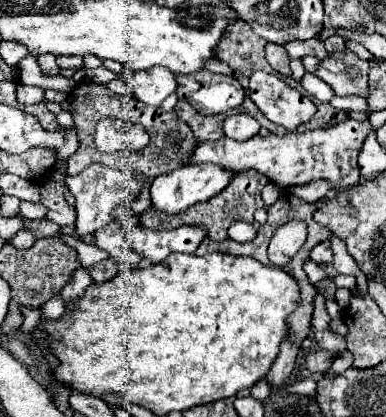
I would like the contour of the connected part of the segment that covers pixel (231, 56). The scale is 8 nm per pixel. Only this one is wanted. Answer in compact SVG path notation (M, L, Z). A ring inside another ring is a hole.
M231 20L225 28L223 38L213 48L215 58L229 64L233 70L233 76L239 80L243 90L247 92L249 76L255 70L271 72L273 68L265 60L265 40L255 36L243 20Z

